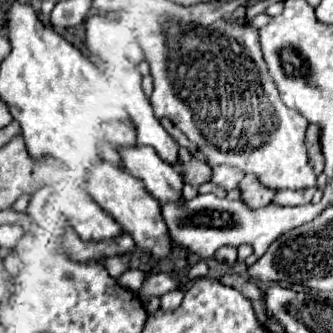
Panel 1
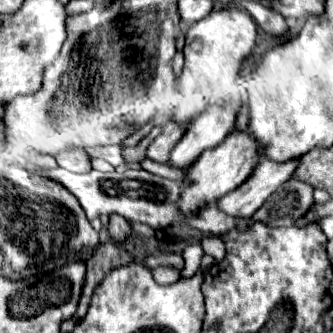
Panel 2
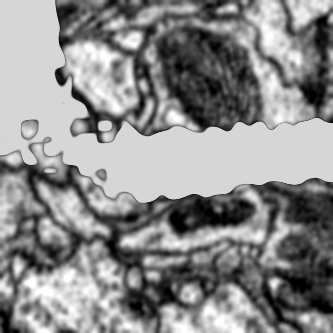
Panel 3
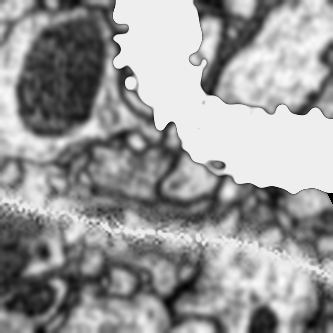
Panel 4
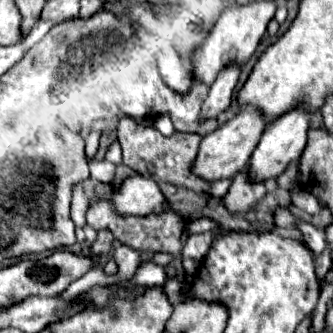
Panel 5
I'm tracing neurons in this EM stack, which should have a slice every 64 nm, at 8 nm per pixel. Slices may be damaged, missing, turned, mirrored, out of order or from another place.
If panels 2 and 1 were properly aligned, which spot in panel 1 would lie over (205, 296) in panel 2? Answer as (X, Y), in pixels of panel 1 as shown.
(136, 322)

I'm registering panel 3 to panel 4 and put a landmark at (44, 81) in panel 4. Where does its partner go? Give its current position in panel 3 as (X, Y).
(231, 82)

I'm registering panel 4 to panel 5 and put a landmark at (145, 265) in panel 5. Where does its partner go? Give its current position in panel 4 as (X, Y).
(137, 280)

